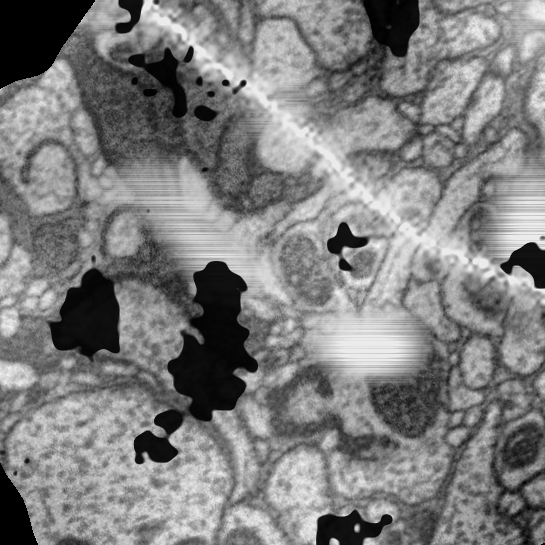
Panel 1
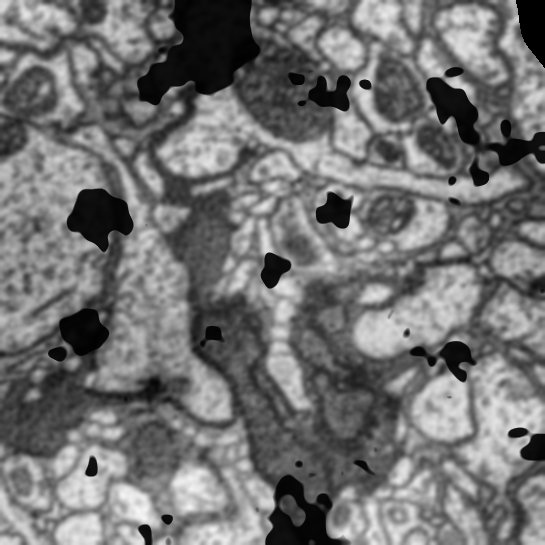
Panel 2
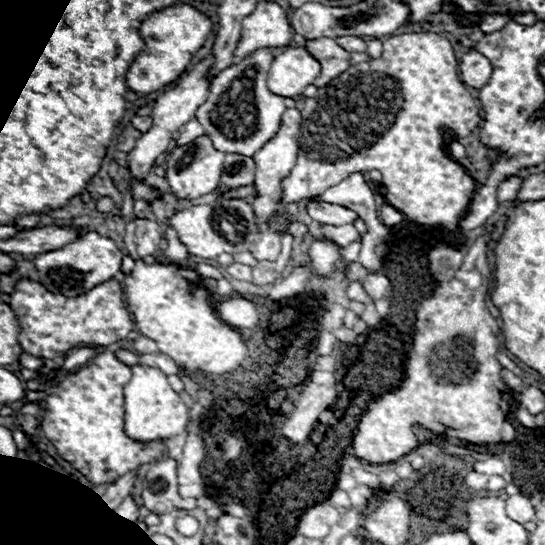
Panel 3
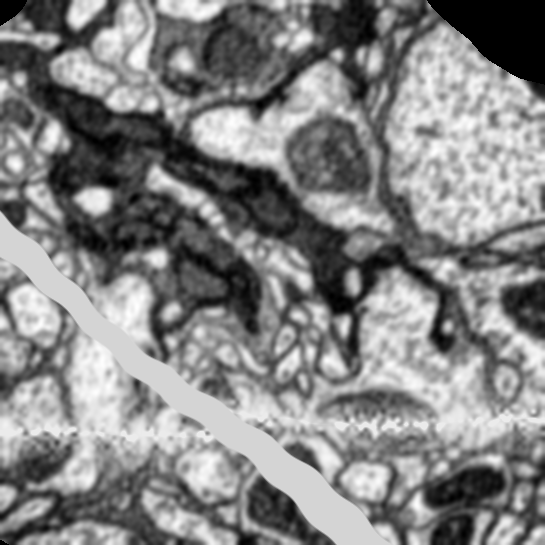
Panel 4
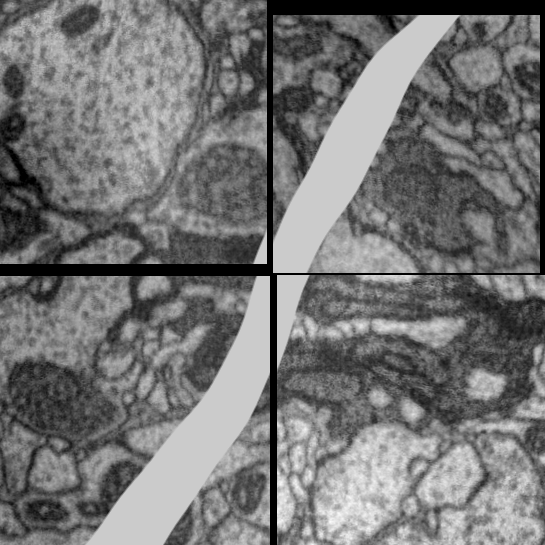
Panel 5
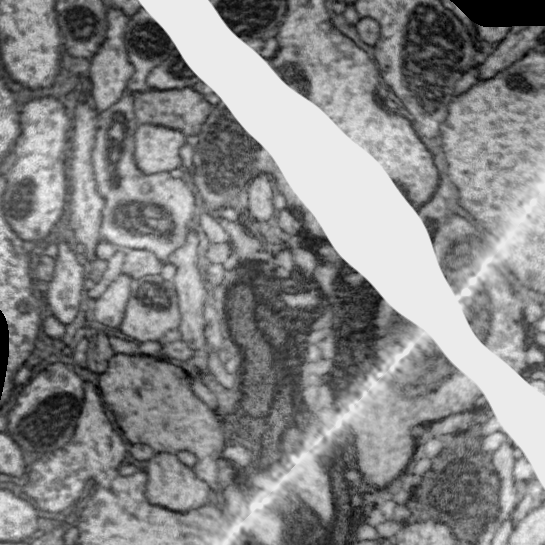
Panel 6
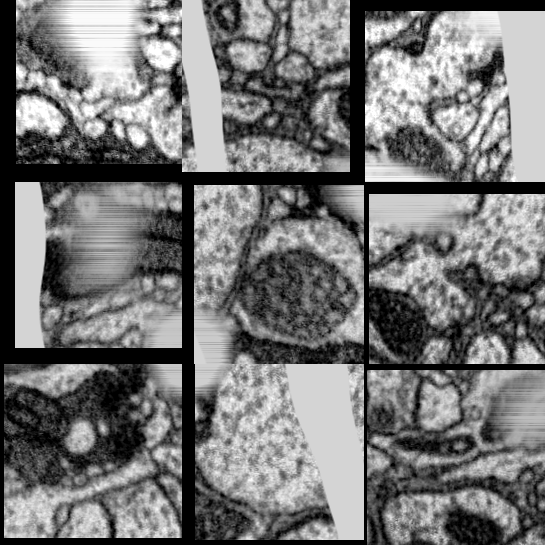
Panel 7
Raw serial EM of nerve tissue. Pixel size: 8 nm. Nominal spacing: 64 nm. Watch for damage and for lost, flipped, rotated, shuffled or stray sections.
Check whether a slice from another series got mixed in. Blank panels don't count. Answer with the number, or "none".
none

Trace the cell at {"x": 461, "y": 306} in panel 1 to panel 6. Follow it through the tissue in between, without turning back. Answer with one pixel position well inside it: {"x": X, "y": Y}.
{"x": 129, "y": 194}

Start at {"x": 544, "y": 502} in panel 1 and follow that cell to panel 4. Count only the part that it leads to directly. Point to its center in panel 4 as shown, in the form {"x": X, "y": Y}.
{"x": 509, "y": 529}

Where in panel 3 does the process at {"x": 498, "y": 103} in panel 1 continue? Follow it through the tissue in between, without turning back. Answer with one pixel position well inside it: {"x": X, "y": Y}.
{"x": 30, "y": 241}

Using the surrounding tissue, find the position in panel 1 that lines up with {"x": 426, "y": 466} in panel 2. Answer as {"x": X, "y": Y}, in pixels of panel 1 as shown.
{"x": 230, "y": 39}

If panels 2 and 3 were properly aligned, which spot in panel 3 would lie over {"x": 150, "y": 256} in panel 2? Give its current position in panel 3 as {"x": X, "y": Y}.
{"x": 461, "y": 300}

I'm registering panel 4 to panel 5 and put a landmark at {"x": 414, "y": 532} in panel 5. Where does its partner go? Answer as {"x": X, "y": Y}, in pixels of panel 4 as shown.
{"x": 41, "y": 381}

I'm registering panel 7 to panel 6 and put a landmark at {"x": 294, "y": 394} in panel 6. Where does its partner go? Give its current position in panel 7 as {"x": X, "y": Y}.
{"x": 172, "y": 222}

